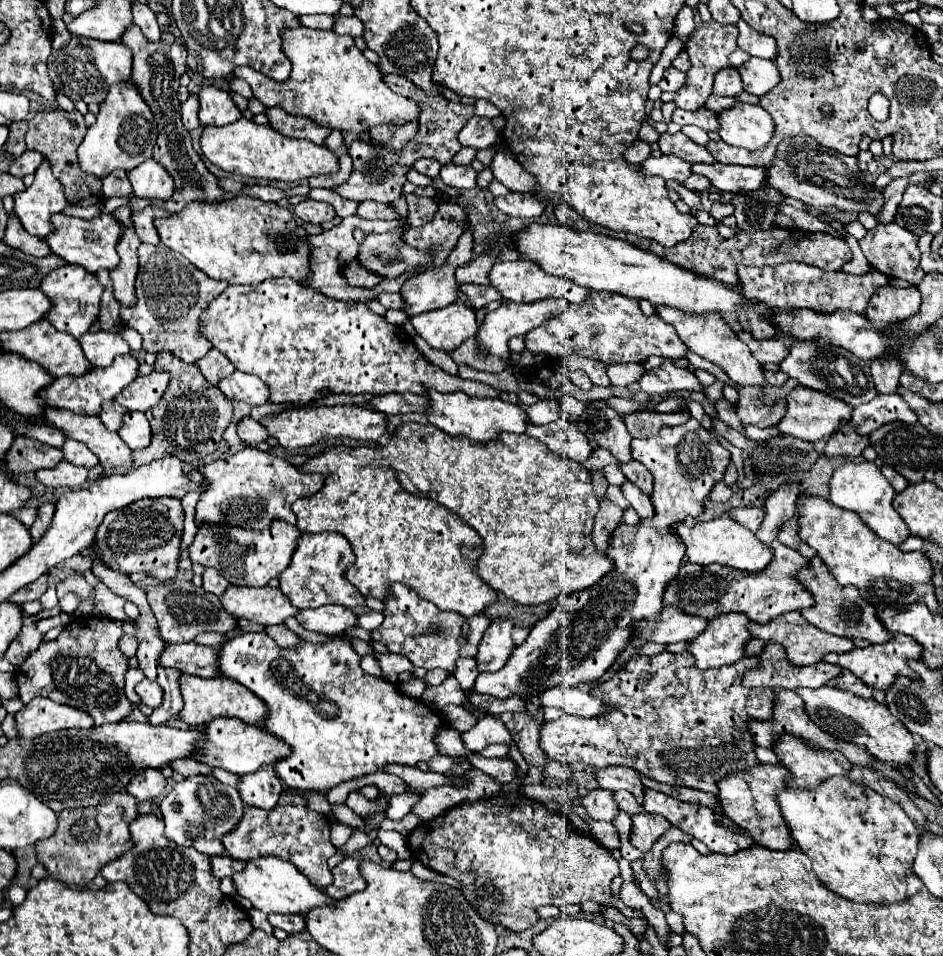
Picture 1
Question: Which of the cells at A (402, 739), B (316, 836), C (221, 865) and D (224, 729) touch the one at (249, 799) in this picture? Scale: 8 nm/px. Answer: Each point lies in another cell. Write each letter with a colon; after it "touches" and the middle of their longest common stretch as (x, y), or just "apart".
A: touches (278, 776)
B: touches (267, 809)
C: apart
D: touches (257, 770)

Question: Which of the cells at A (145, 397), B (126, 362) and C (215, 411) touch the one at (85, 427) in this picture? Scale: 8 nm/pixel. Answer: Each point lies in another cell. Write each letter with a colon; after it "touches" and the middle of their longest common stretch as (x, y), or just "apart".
A: apart
B: touches (72, 411)
C: touches (132, 459)

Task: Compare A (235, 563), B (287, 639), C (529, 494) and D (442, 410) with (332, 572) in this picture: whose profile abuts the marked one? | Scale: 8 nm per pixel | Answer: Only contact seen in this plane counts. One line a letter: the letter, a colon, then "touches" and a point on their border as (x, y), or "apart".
A: touches (291, 556)
B: apart
C: touches (352, 552)
D: apart

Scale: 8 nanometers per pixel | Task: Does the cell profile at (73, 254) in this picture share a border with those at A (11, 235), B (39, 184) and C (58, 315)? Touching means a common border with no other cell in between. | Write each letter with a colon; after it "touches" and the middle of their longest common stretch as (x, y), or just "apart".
A: touches (47, 245)
B: touches (52, 224)
C: touches (81, 267)

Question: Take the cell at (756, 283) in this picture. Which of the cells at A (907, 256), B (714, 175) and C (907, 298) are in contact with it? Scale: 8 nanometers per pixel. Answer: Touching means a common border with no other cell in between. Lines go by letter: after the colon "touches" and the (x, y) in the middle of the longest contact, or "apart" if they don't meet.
A: touches (880, 271)
B: apart
C: touches (872, 295)

